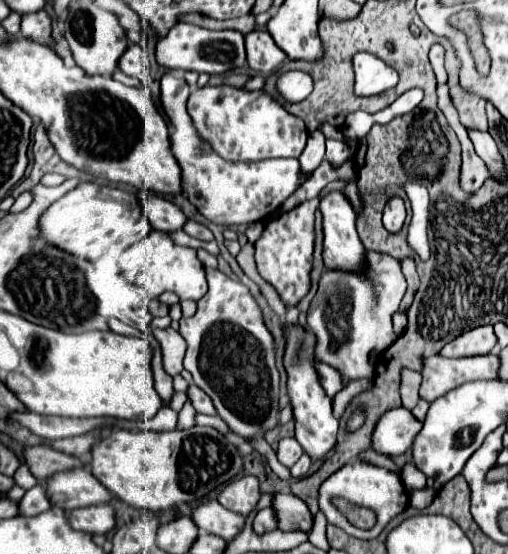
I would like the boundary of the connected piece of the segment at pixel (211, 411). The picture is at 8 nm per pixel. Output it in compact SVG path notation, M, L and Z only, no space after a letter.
M189 385L187 397L191 401L191 405L195 407L197 413L205 413L205 415L215 415L215 407L211 403L211 399L205 395L205 391L201 391L197 385Z

